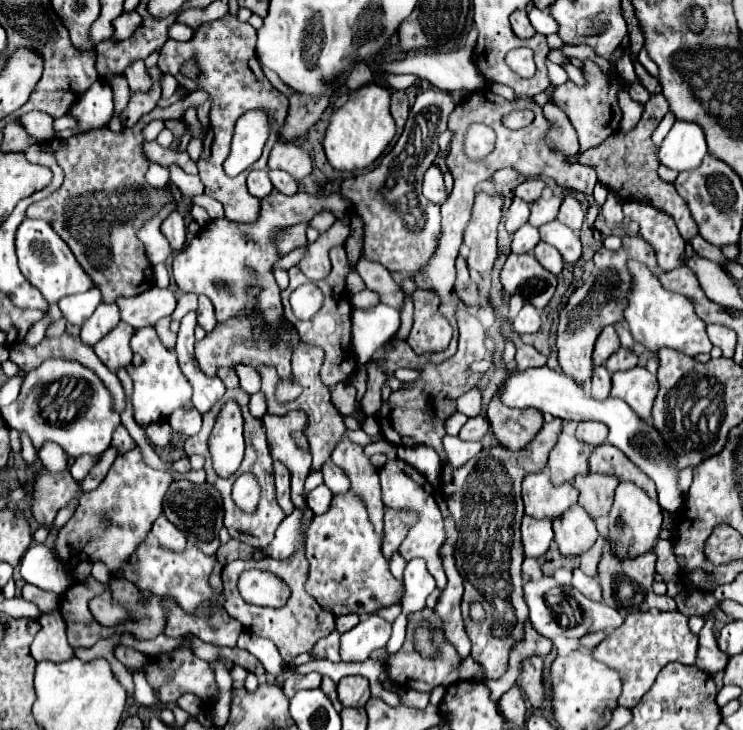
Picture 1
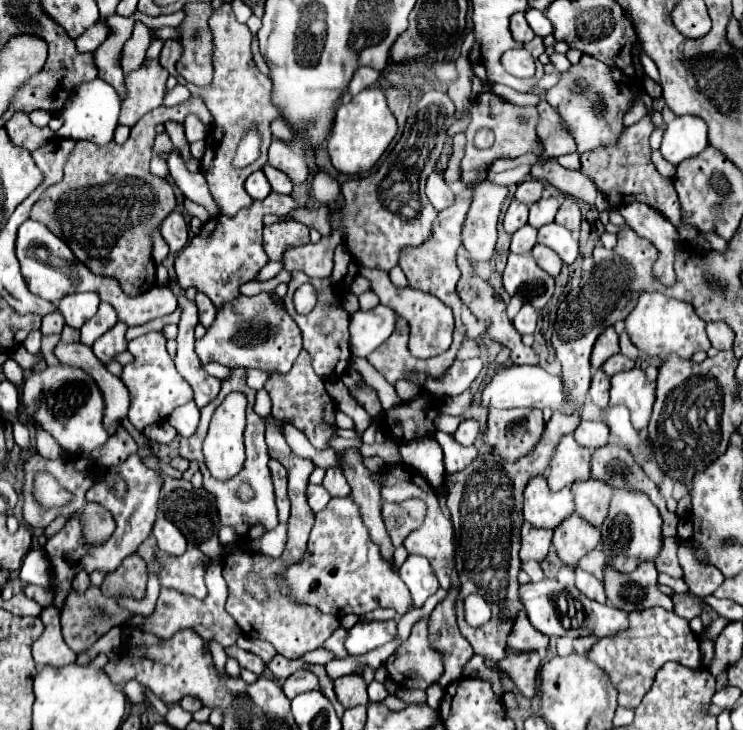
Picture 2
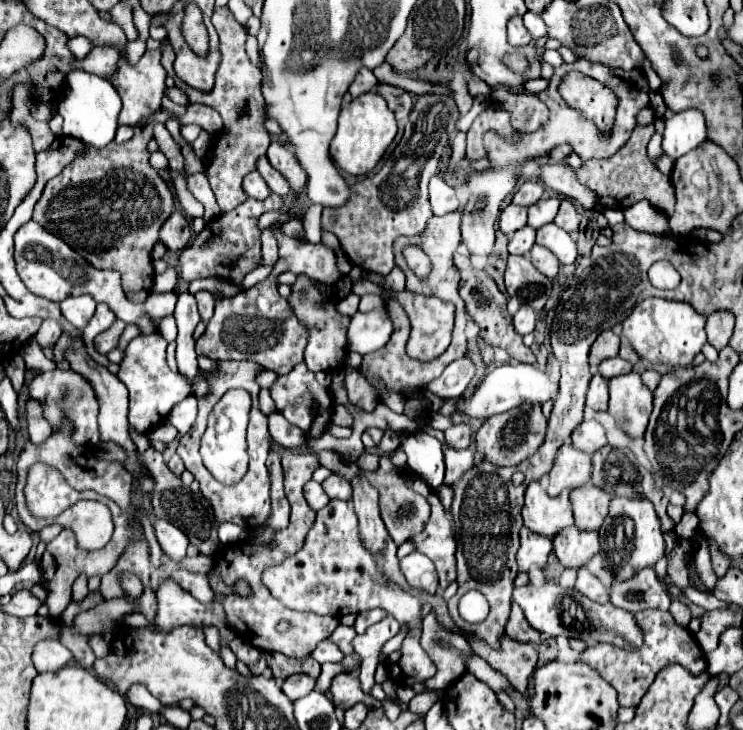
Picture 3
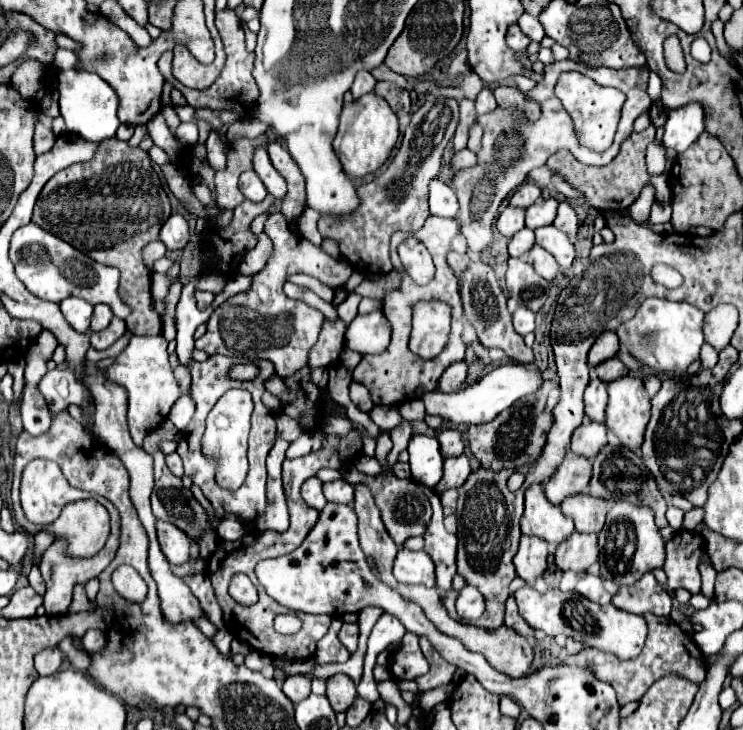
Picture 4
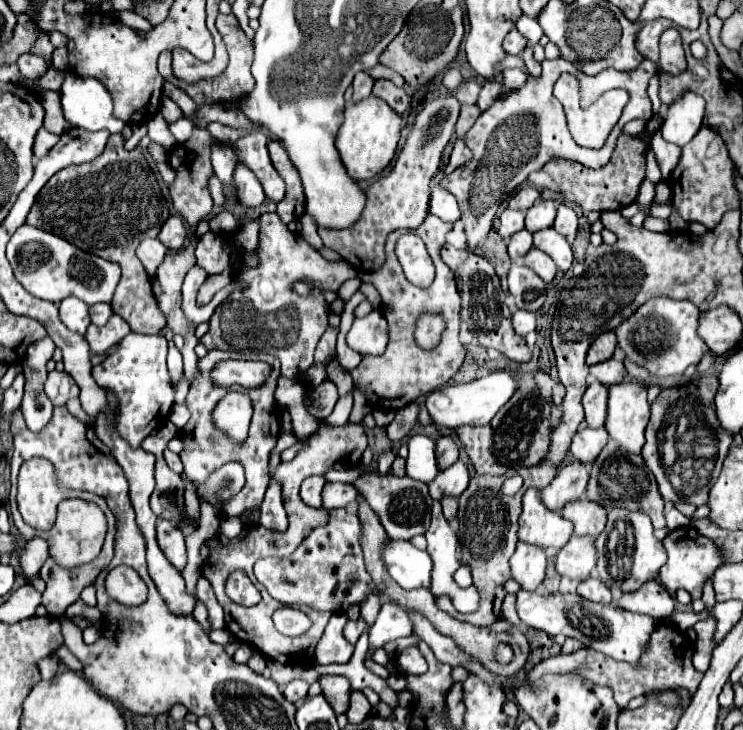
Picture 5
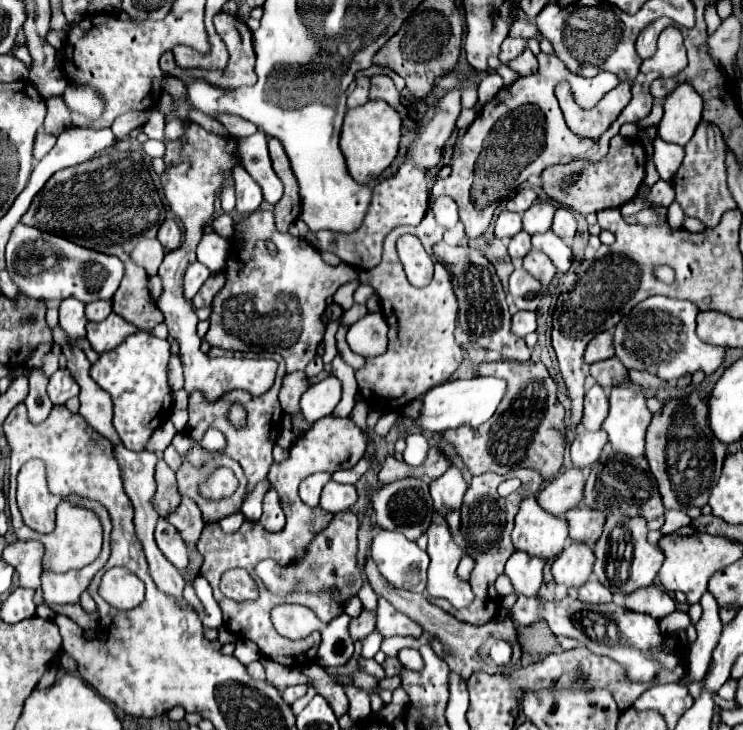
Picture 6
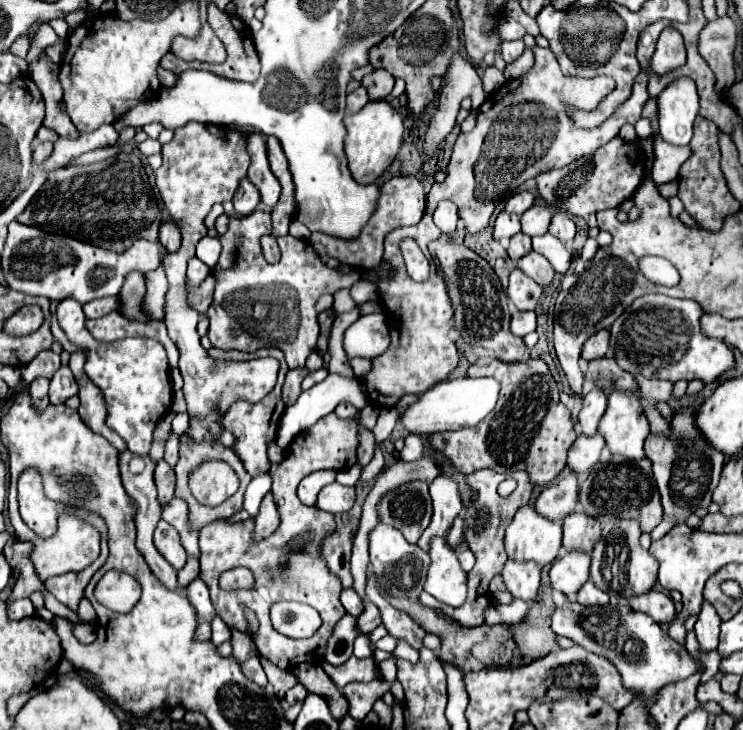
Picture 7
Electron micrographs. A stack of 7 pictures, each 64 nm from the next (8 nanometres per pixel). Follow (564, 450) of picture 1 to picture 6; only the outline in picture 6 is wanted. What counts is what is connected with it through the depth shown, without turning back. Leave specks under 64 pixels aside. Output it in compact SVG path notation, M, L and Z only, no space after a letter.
M570 468L552 478L538 492L536 500L546 512L562 516L582 502L582 492L584 492L584 472L578 468Z

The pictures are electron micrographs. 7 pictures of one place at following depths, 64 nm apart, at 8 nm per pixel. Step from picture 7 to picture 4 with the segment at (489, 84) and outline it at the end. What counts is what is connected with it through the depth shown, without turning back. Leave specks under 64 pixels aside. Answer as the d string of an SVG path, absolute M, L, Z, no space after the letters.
M484 88L478 98L476 98L476 112L478 114L484 114L484 112L490 112L492 108L496 108L496 100L494 100L494 94L492 94L492 88Z

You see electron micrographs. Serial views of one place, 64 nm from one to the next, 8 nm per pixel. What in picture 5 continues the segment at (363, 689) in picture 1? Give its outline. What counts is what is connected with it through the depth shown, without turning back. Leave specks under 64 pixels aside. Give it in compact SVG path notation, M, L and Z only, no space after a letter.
M320 676L324 698L330 702L336 714L344 714L350 704L350 682L344 676Z

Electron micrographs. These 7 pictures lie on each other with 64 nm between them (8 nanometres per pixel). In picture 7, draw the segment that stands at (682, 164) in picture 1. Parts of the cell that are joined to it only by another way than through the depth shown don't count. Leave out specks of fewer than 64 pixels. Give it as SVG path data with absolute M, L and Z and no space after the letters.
M682 76L670 82L658 96L660 136L674 146L686 146L692 138L692 124L698 116L698 94L692 78Z

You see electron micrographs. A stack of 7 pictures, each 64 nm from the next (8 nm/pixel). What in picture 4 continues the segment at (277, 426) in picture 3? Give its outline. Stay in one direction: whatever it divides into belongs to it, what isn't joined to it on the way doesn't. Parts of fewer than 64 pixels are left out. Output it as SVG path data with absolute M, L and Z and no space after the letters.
M278 414L276 416L276 424L278 424L278 436L288 440L288 442L294 442L296 440L296 434L300 434L300 428L296 424L296 420L292 420L288 414Z

